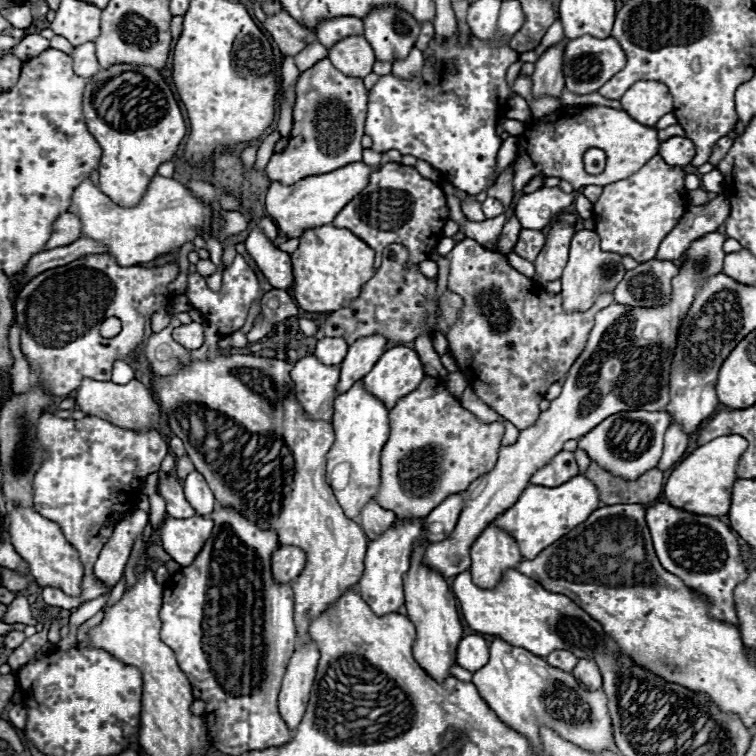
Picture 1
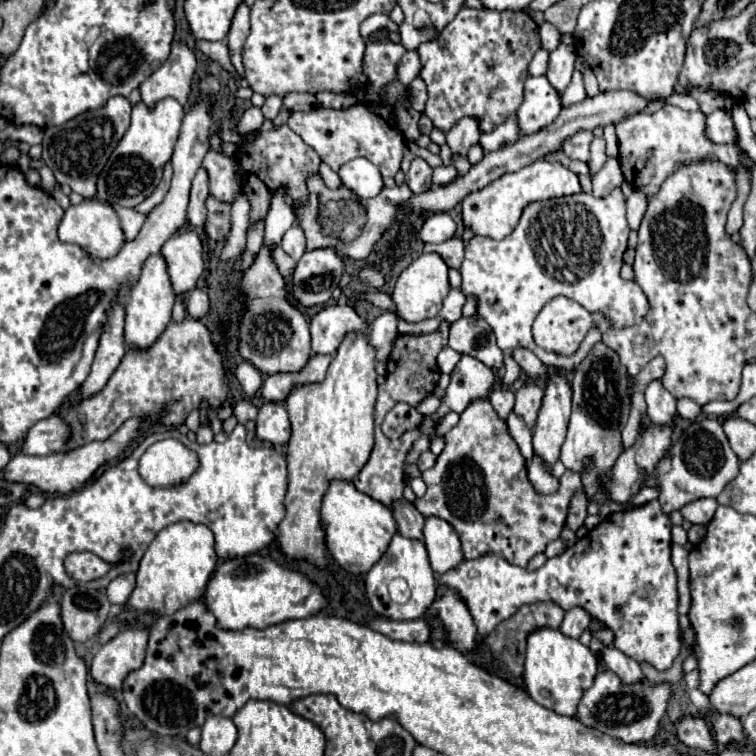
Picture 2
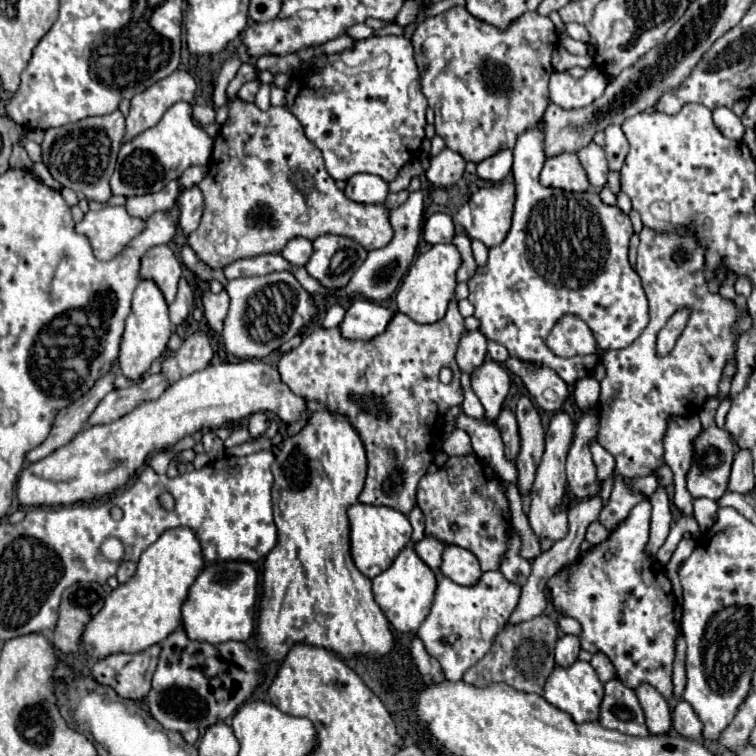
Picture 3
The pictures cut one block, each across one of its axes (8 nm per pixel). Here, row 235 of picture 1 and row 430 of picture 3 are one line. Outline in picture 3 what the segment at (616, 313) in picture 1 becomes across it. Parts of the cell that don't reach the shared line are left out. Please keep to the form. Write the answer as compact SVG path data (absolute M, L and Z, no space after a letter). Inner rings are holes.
M708 398L700 412L700 420L708 422L708 426L694 442L694 460L692 460L692 468L688 472L688 490L694 498L718 500L726 492L728 474L730 474L730 466L732 466L732 456L734 456L734 444L730 442L728 432L716 428L716 424L714 424L714 414L718 410L718 404L720 404L718 398Z

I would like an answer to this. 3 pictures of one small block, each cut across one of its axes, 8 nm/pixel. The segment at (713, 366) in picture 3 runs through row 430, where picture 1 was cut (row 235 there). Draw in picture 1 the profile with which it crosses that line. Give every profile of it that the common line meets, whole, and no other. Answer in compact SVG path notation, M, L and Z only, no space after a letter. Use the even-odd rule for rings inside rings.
M656 154L634 176L604 186L594 204L596 234L602 240L602 248L620 256L632 256L638 262L652 260L662 238L676 226L688 208L684 178L686 172L666 164L662 156Z

